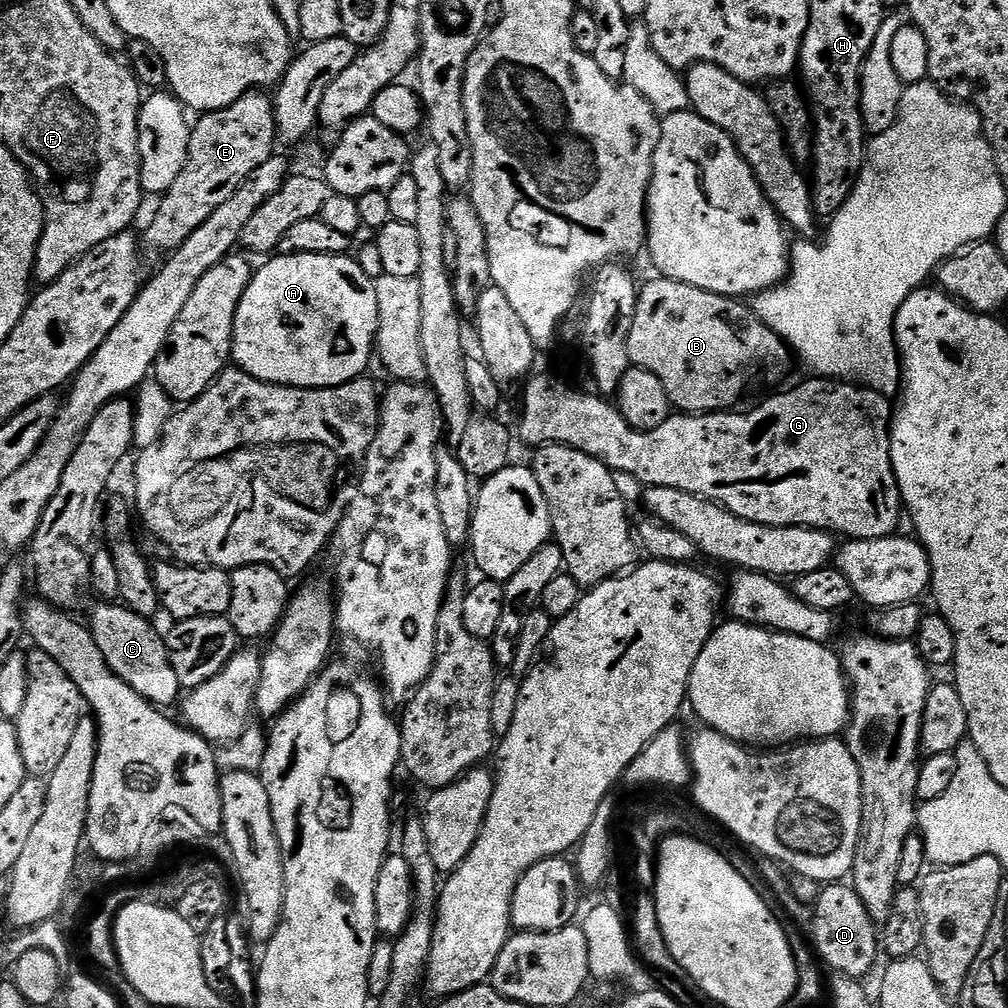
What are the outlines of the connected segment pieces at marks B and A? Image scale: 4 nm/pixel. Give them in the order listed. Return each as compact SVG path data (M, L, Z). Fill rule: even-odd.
M655 278L639 289L636 297L634 326L630 326L628 358L637 368L658 374L658 382L666 386L668 401L673 409L684 414L703 414L732 410L737 407L740 395L748 383L769 364L780 368L790 357L787 343L770 331L747 303L731 296L719 296L677 280Z
M276 254L271 257L269 264L255 269L251 282L246 286L242 298L238 302L238 310L234 318L232 331L231 359L236 360L235 367L241 372L258 378L264 384L284 384L287 388L333 388L342 386L351 380L361 379L368 368L368 359L373 359L376 342L376 327L378 326L378 294L376 293L375 279L351 255L331 256L330 254L298 254L285 256Z

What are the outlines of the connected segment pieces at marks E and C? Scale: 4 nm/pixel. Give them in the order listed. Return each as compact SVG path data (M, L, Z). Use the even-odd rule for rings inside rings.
M267 91L247 92L238 102L217 112L206 112L191 125L190 146L186 166L178 174L178 182L159 197L156 217L144 232L144 240L163 254L171 254L180 248L234 190L241 188L258 166L274 155L276 134L276 110L274 100Z
M100 602L92 612L90 627L102 658L142 698L157 706L172 704L181 699L182 689L178 674L170 662L167 639L155 628L151 619L139 616L138 613L125 608L120 602Z

